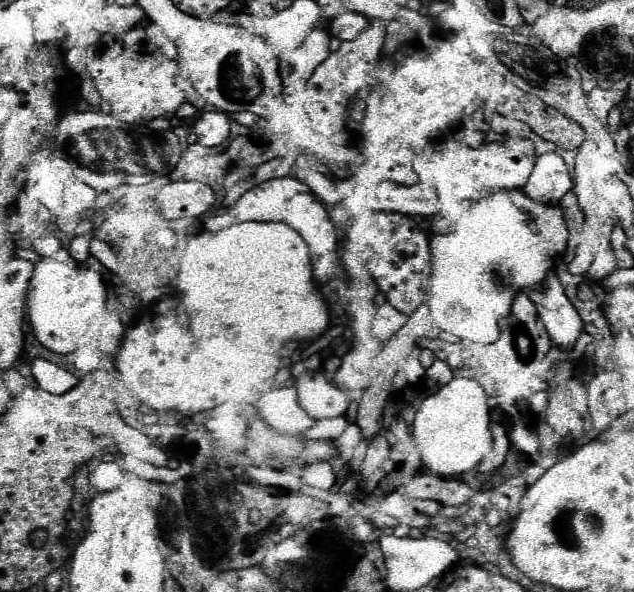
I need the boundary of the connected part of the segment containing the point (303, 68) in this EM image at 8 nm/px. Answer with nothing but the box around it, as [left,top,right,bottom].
[279,28,329,90]

